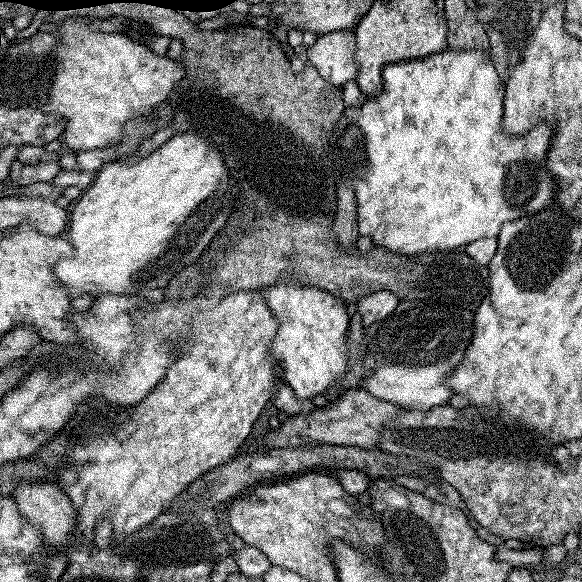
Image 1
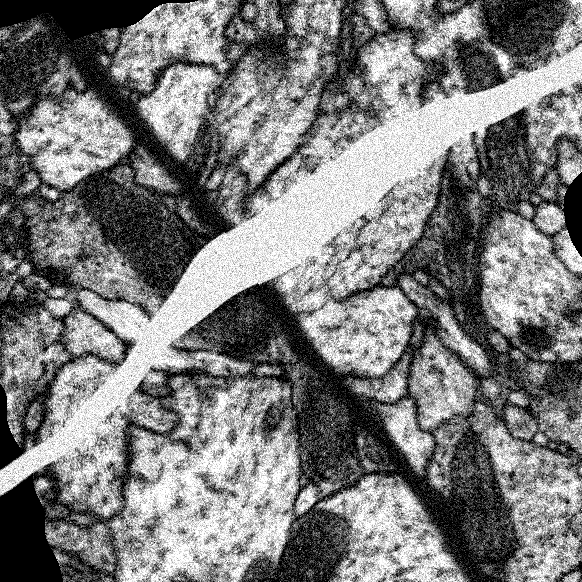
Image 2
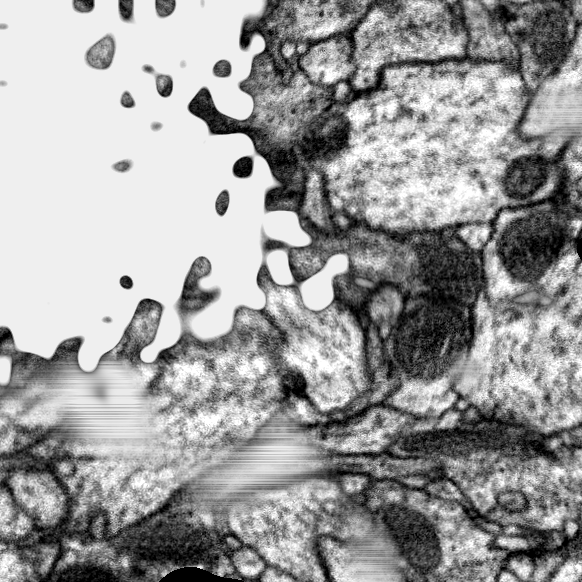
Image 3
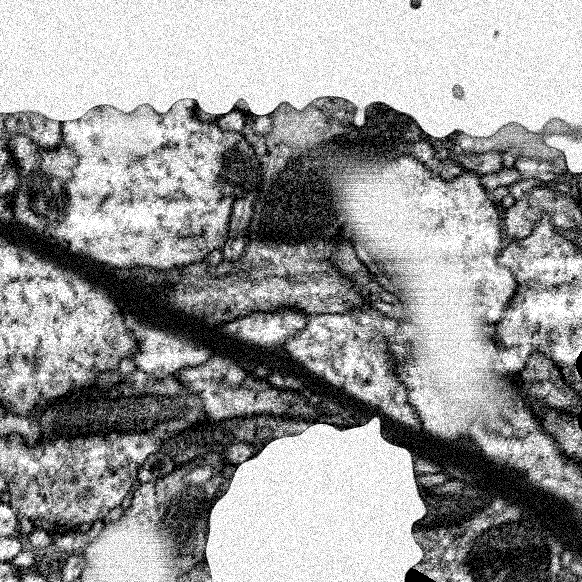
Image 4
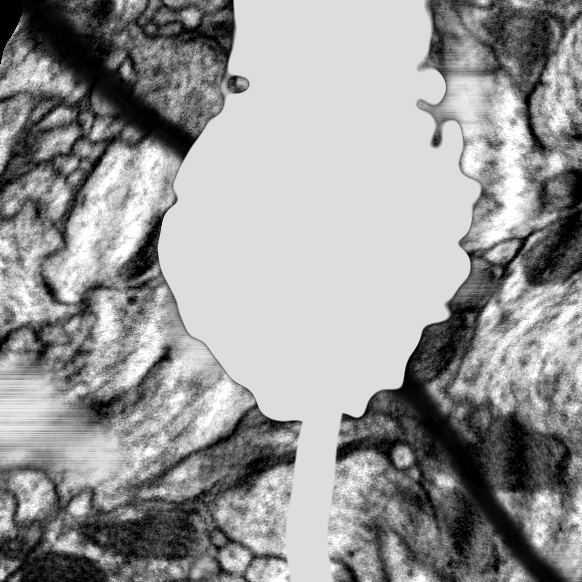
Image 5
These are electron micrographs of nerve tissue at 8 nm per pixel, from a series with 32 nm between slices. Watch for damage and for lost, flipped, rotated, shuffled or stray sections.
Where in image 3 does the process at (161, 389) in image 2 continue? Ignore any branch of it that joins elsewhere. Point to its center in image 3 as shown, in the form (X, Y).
(343, 93)

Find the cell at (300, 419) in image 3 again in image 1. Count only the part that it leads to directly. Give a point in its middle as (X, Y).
(285, 401)

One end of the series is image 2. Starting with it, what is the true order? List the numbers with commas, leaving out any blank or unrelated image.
2, 5, 4, 1, 3

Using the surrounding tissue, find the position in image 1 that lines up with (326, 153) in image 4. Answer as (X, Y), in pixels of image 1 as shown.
(264, 127)

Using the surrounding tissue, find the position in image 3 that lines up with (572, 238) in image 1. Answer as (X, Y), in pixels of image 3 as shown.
(571, 225)

